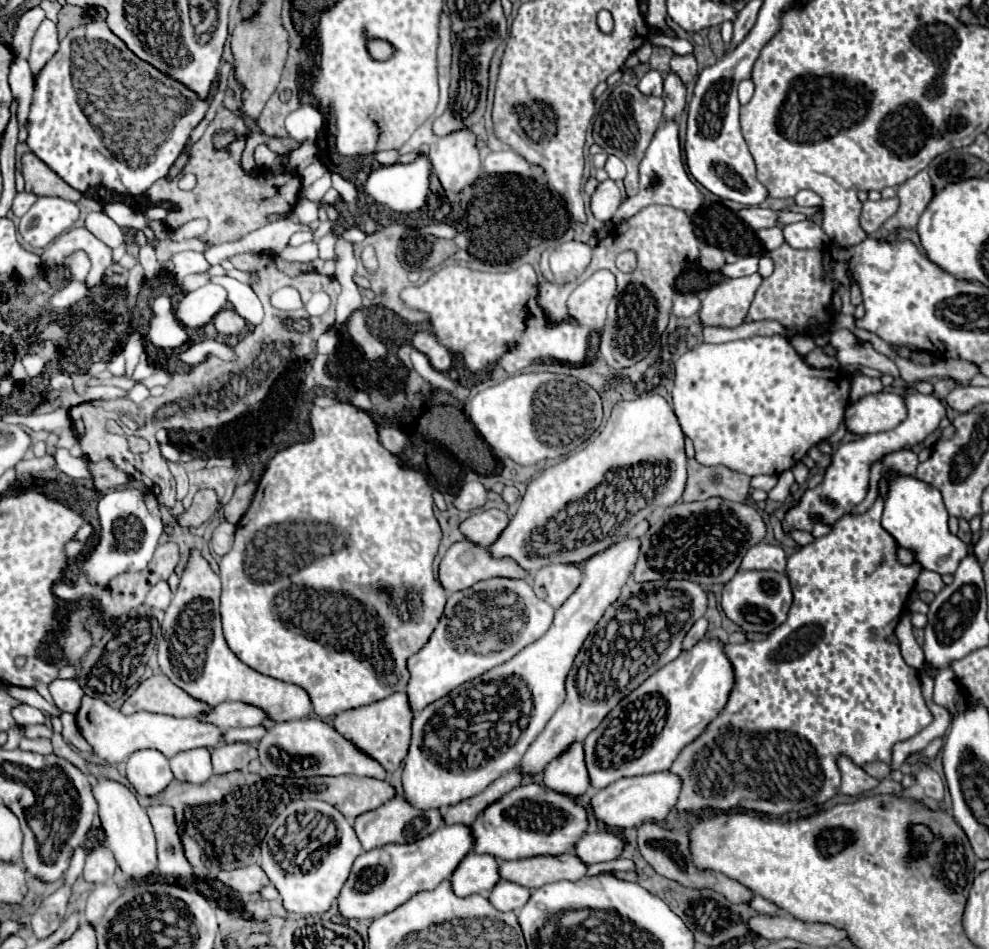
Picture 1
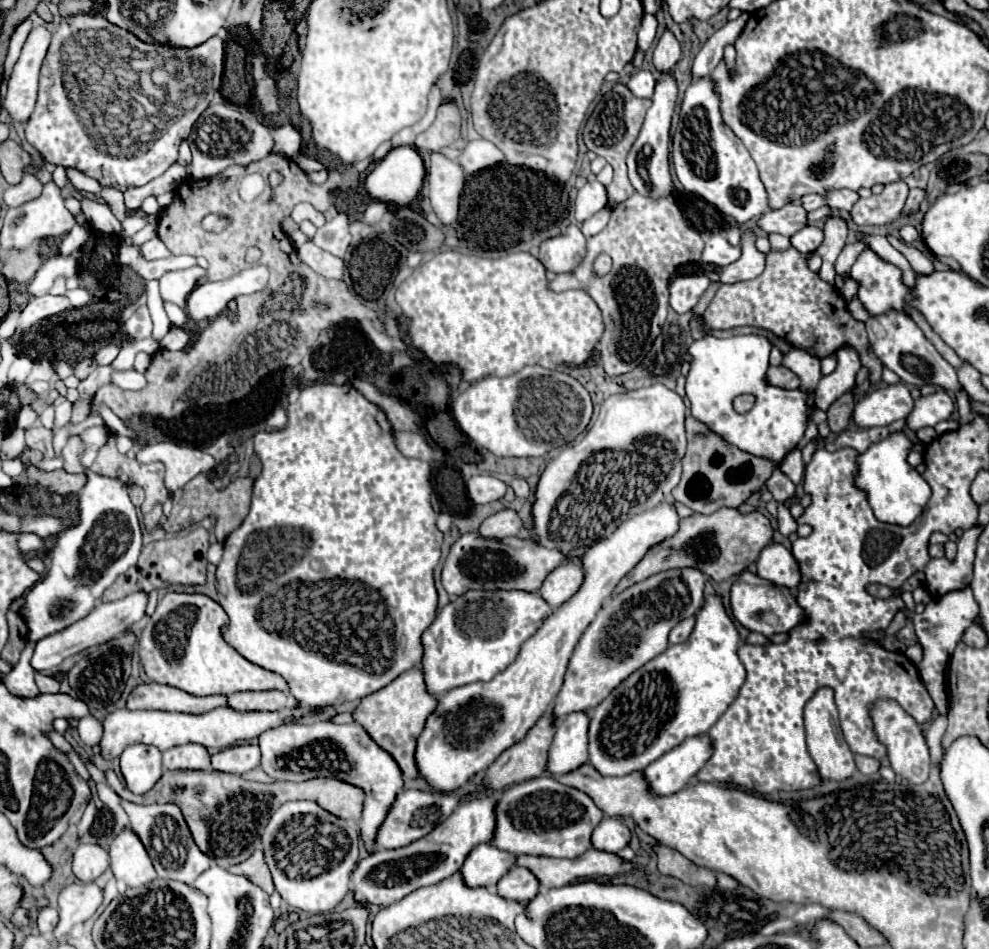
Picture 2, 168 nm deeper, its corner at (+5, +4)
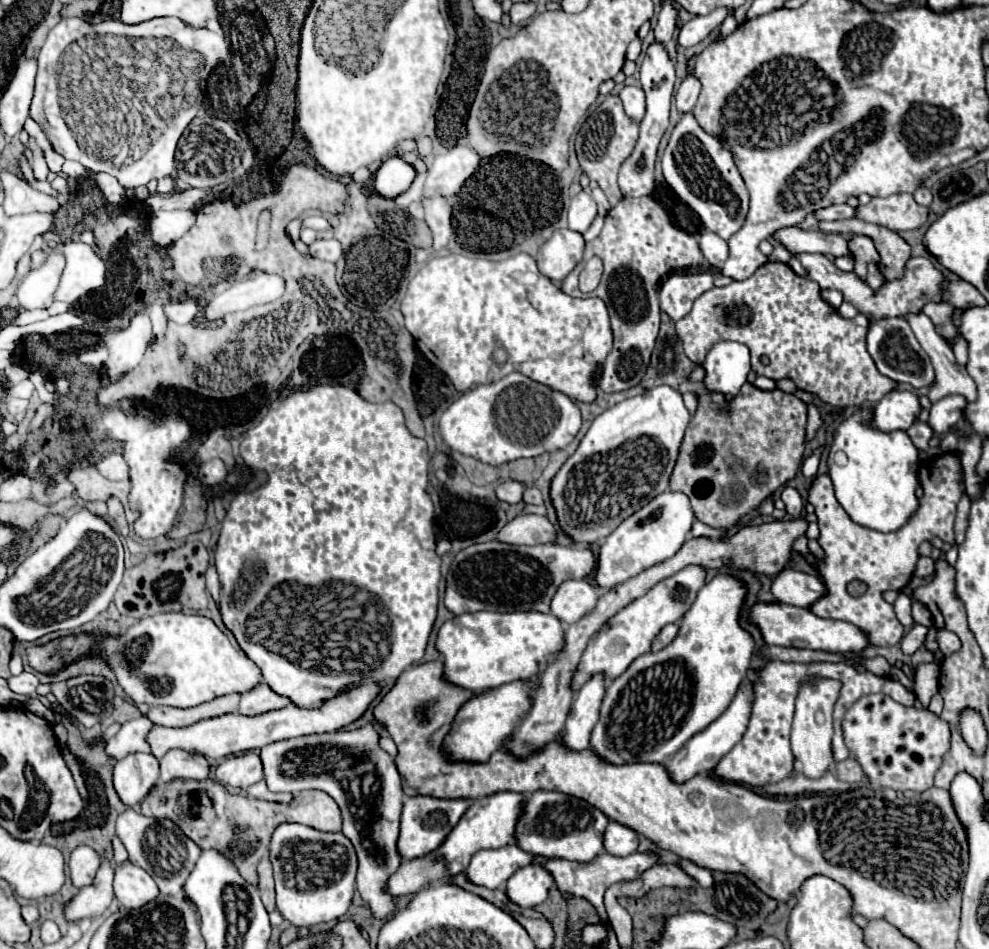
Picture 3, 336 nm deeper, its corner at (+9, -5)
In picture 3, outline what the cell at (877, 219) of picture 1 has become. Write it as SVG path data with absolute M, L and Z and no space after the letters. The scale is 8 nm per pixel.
M893 194L887 198L873 198L869 204L857 208L857 218L893 228L895 232L913 230L927 222L929 208L919 206L913 194Z

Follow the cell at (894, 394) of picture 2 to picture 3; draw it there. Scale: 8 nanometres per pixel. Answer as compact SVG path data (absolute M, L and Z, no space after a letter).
M893 390L885 394L873 408L873 428L881 428L883 432L907 430L919 414L921 404L915 394Z

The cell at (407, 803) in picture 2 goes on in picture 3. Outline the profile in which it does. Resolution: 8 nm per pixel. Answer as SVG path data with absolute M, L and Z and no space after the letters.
M413 796L403 802L403 814L401 814L401 834L399 834L399 852L403 860L413 860L413 858L423 858L429 852L437 850L449 832L457 826L465 810L471 806L471 800L467 798L453 798L453 800L443 800L443 798L433 798L433 796Z

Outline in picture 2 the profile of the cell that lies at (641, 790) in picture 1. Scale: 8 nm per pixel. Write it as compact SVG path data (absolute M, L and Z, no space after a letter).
M707 735L689 737L685 743L667 751L663 757L653 761L641 771L649 791L659 797L673 795L693 781L695 773L711 757L711 739Z

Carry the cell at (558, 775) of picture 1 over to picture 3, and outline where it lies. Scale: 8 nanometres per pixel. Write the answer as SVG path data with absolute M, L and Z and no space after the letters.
M601 672L593 674L575 692L571 712L563 728L563 740L569 748L581 750L589 746L589 738L591 738L593 726L599 720L599 708L605 692L607 692L607 678Z

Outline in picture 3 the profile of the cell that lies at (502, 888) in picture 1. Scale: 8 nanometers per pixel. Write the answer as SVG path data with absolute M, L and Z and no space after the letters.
M531 862L529 866L519 868L509 878L505 892L515 904L521 904L523 908L535 908L547 898L551 886L553 886L551 872L541 862Z

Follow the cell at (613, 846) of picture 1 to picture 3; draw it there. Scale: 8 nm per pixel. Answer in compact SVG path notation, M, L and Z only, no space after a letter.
M615 820L605 830L605 850L613 856L629 856L639 846L639 834Z

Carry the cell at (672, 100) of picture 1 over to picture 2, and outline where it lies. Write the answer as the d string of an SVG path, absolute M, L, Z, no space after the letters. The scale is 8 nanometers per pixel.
M665 29L663 37L659 39L655 53L653 53L653 65L655 65L657 73L671 73L675 63L679 61L679 57L681 57L679 41L675 39L675 35L669 29Z

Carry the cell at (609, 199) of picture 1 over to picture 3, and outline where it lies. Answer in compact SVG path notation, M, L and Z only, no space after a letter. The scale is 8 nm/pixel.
M579 192L569 204L569 228L579 234L585 234L595 216L597 216L597 204L593 196L587 192Z

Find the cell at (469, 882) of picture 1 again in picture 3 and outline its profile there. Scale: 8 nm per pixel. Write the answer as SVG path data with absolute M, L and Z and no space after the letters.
M505 846L495 850L479 850L467 868L469 880L485 888L503 888L507 880L523 866L531 864L533 856L519 846Z

